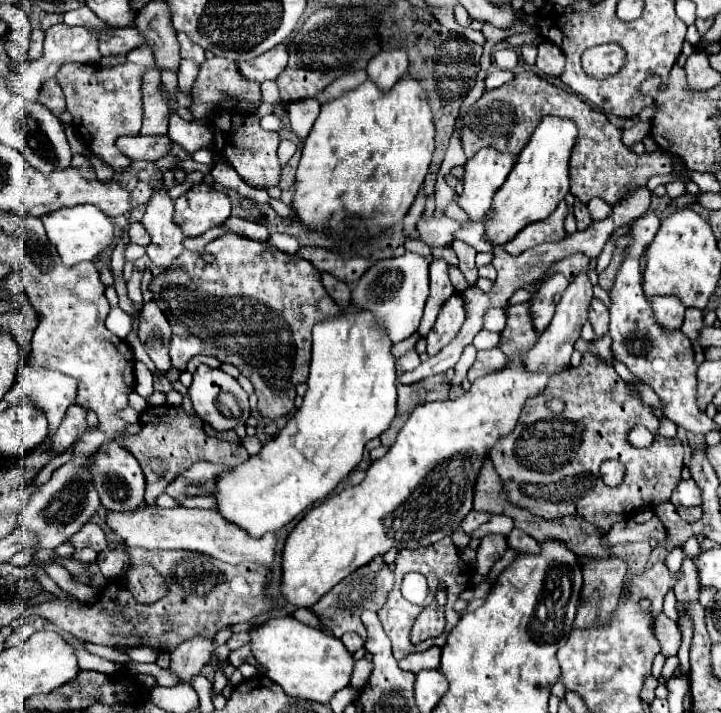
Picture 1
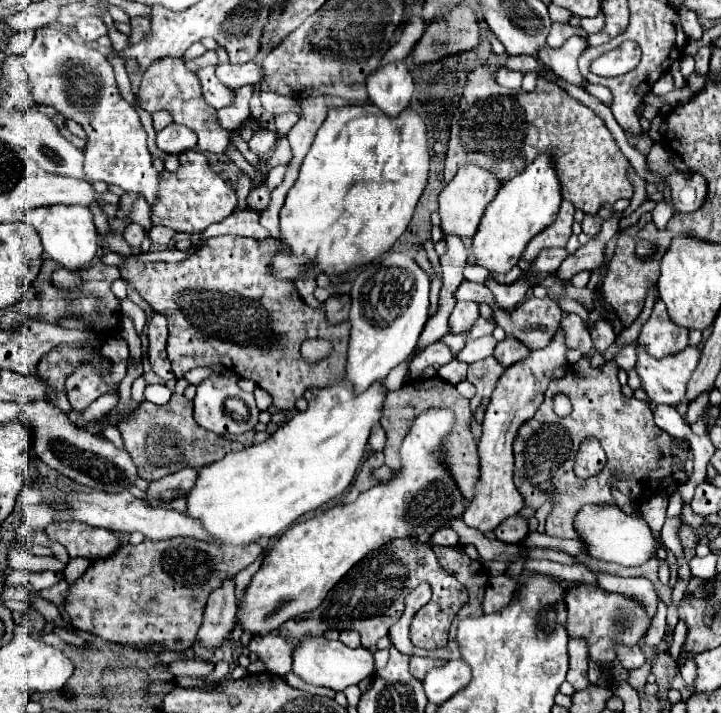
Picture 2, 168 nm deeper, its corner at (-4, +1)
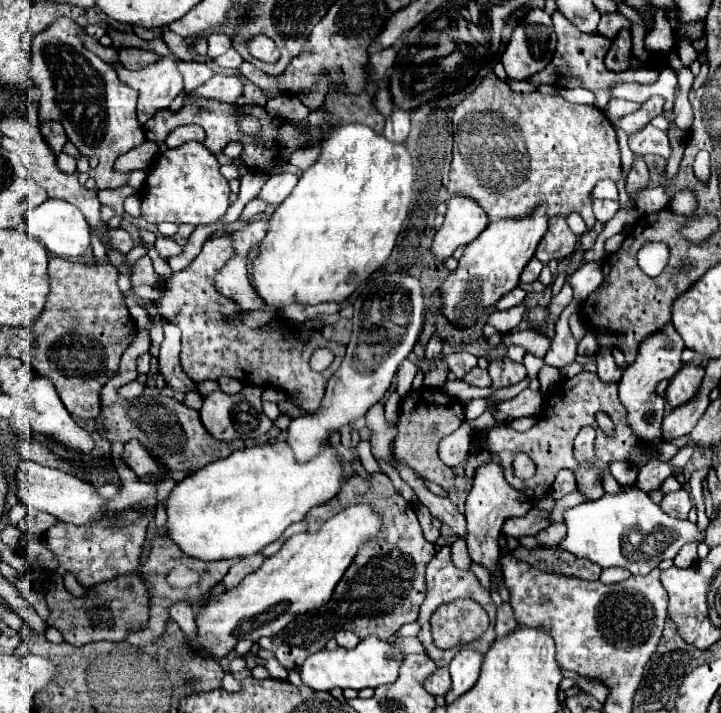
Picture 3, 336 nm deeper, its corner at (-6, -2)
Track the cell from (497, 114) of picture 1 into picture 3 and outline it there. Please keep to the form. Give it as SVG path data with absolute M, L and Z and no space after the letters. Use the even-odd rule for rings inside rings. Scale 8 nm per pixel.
M493 71L455 107L453 113L453 161L449 173L449 195L467 193L483 205L489 221L505 217L523 217L535 205L547 205L553 215L577 211L587 227L595 225L593 189L603 179L621 179L621 153L613 125L595 105L573 105L559 95L515 93Z

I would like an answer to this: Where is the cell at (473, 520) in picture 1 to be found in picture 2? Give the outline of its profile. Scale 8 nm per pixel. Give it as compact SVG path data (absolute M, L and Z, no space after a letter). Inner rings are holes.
M555 334L553 342L541 350L535 350L529 354L529 358L509 366L503 376L499 378L491 402L485 410L483 418L483 434L479 440L479 480L473 500L467 504L467 510L463 514L463 520L467 526L477 528L479 532L495 530L505 518L515 516L525 506L525 500L517 486L513 484L513 440L521 426L521 422L527 422L535 412L537 406L543 402L543 394L547 390L547 384L551 380L559 380L565 374L567 360L565 360L565 338L561 334Z

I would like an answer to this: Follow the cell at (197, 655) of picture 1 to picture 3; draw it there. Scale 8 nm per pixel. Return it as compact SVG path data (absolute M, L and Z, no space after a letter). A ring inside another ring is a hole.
M257 553L257 555L251 555L251 557L243 557L241 561L237 561L237 563L229 569L229 573L225 575L225 579L223 579L225 591L237 587L237 585L243 581L243 577L251 575L253 571L257 571L263 561L265 561L265 559L263 559L259 553Z

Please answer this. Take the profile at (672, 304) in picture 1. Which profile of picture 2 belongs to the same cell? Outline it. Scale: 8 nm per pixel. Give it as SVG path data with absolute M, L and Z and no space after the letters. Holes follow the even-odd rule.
M657 300L649 320L641 328L637 342L649 356L665 358L669 354L677 354L677 352L685 350L685 346L689 342L689 330L675 326L671 322L671 318L667 316L665 304L661 300Z

